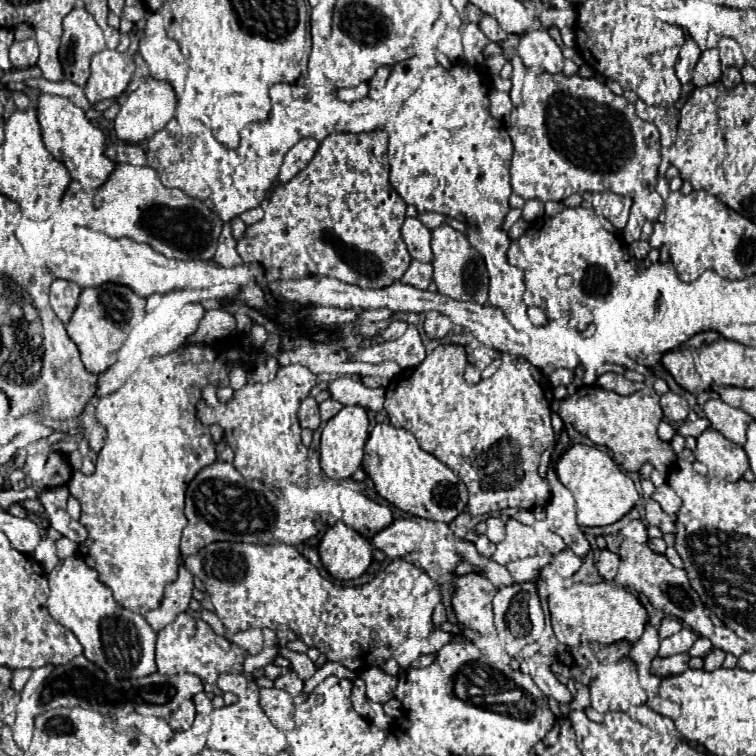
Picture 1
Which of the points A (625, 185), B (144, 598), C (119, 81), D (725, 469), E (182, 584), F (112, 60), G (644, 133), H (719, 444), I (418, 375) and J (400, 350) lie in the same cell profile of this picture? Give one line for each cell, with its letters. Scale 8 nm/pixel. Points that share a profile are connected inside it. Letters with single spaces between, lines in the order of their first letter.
A G
B
C F
D H
E
I
J

